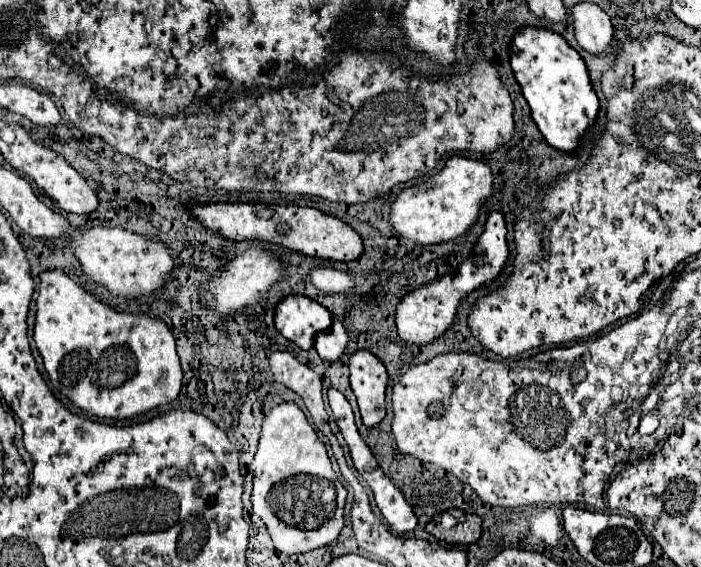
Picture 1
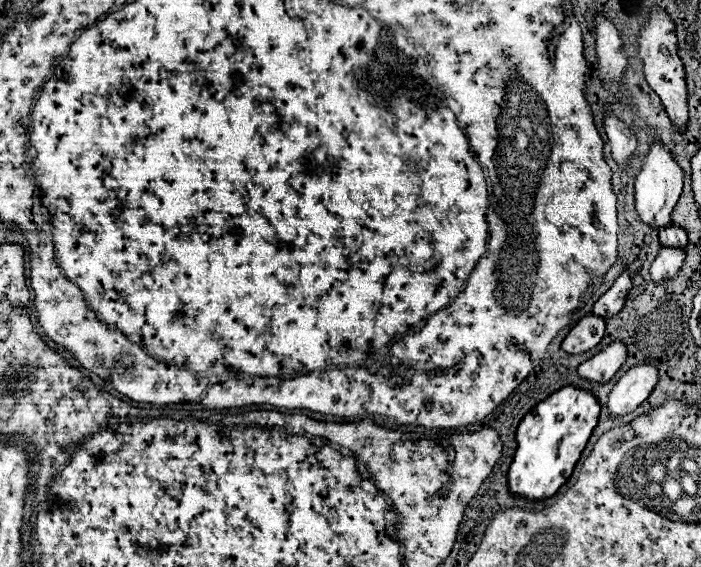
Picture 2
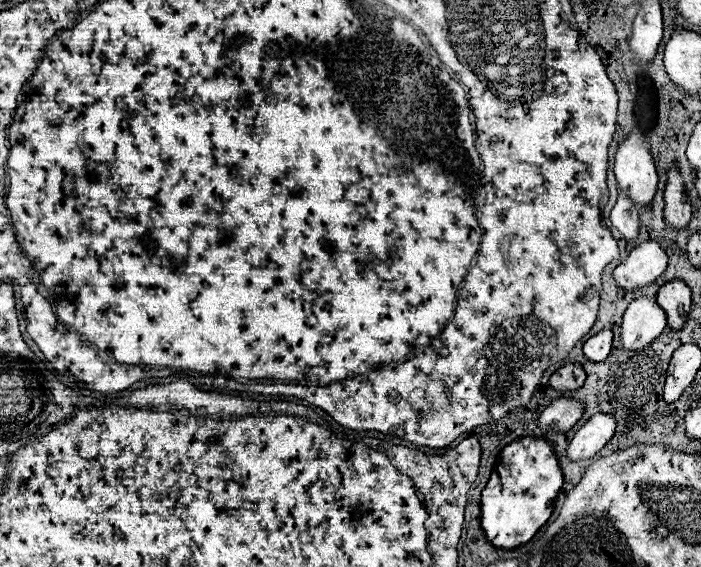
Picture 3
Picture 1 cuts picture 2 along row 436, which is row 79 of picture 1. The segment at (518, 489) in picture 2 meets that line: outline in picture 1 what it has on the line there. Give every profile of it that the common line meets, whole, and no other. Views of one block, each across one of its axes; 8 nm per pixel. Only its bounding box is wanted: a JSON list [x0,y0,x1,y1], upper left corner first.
[510,26,600,152]

